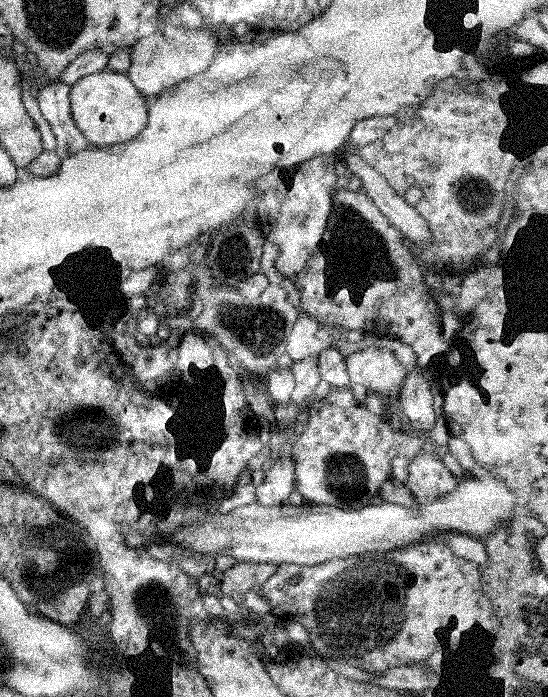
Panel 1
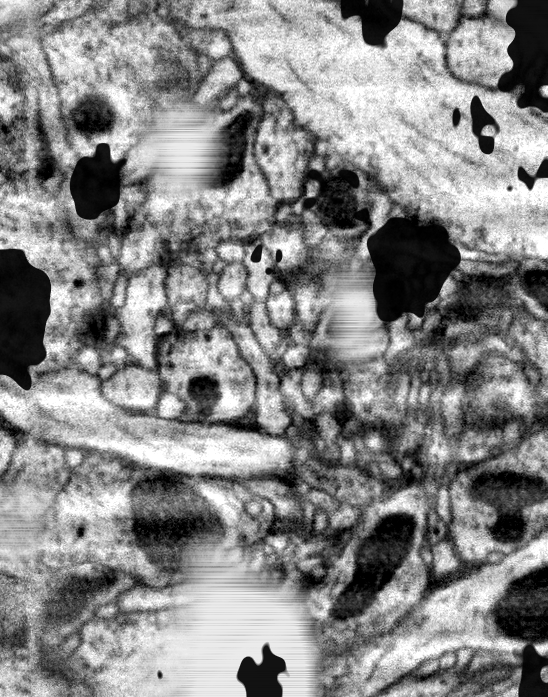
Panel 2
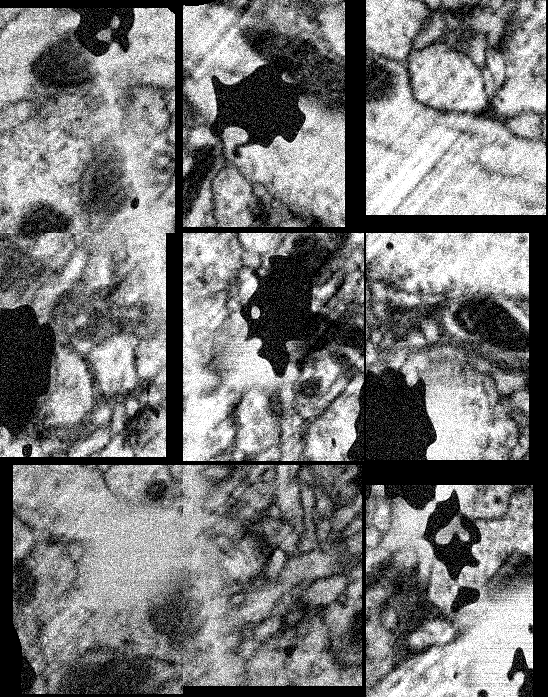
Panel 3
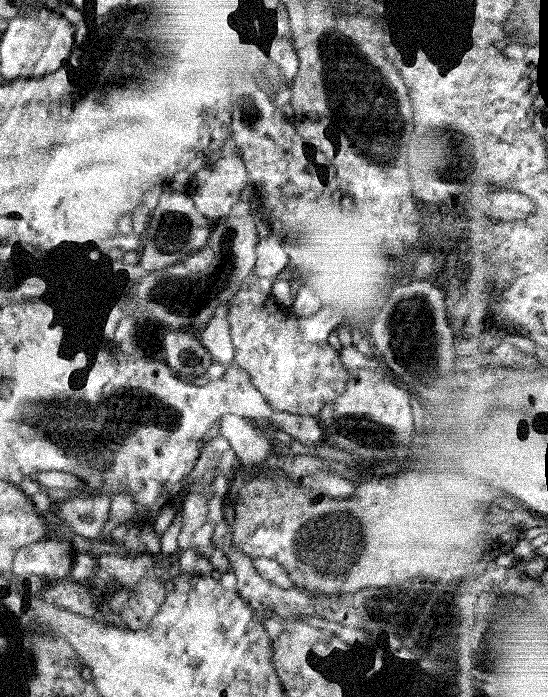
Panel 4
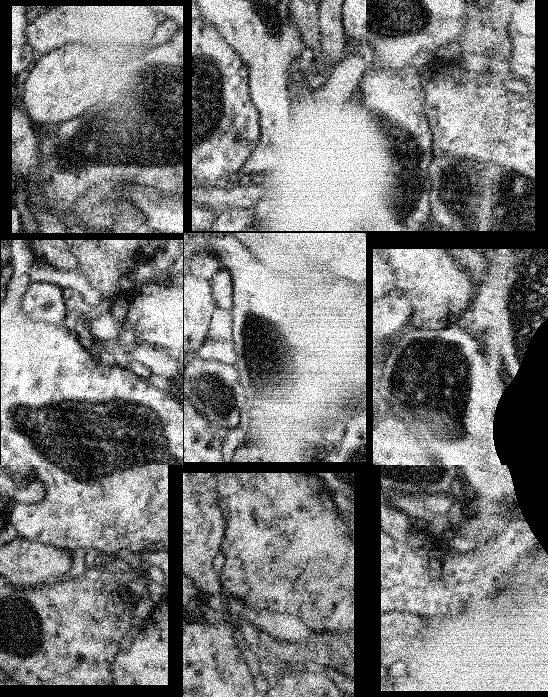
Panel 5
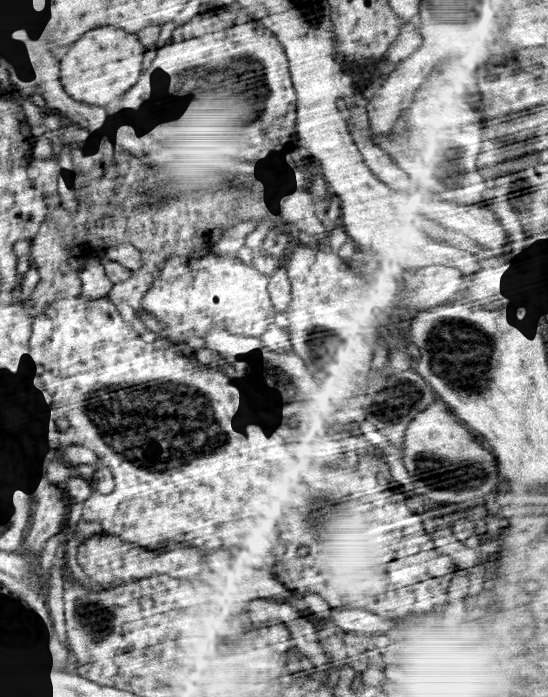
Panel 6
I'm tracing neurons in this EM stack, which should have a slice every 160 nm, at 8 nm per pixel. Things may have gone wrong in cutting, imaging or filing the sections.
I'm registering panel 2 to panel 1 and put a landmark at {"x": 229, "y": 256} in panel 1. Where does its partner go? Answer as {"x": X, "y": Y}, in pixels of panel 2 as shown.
{"x": 344, "y": 189}

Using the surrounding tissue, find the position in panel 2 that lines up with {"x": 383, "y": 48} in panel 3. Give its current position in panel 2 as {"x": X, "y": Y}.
{"x": 426, "y": 16}

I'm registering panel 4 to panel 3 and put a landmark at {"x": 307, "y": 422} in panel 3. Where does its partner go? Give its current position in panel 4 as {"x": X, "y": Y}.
{"x": 183, "y": 387}

